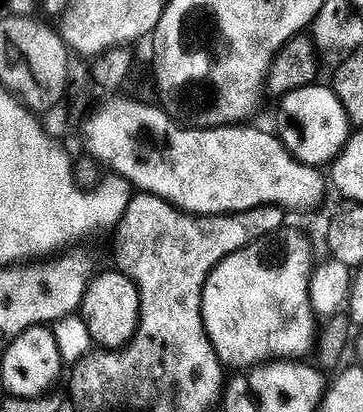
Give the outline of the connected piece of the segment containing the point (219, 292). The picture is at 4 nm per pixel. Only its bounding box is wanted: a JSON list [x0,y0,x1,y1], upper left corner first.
[198,246,285,365]

